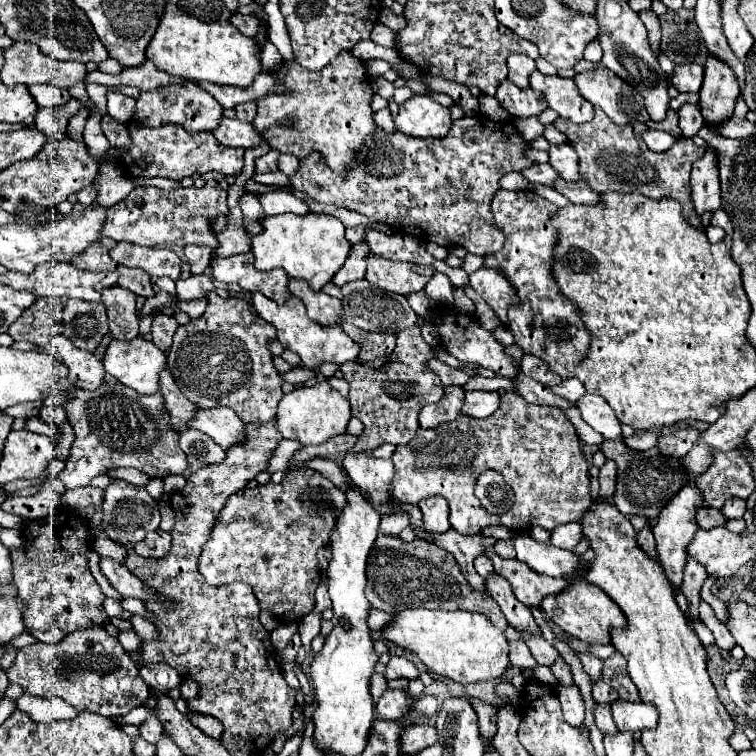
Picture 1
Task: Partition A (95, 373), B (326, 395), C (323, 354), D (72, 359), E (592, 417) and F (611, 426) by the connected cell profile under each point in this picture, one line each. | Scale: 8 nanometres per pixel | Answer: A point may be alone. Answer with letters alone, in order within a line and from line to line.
A D
B
C
E F

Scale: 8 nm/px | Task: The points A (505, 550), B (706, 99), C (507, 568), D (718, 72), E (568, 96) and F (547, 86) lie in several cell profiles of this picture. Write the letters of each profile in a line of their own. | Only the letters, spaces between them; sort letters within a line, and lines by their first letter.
A
B D
C
E F

